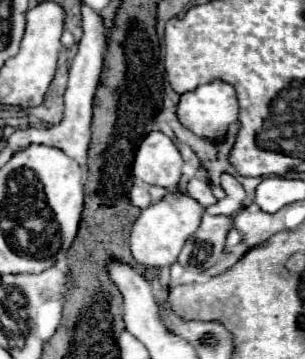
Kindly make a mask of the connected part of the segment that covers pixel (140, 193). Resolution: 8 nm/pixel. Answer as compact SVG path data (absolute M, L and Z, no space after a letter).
M135 184L135 186L131 188L129 198L131 198L131 202L133 202L135 206L139 206L139 208L147 208L147 206L151 204L149 190L147 190L147 186L143 186L143 184Z

